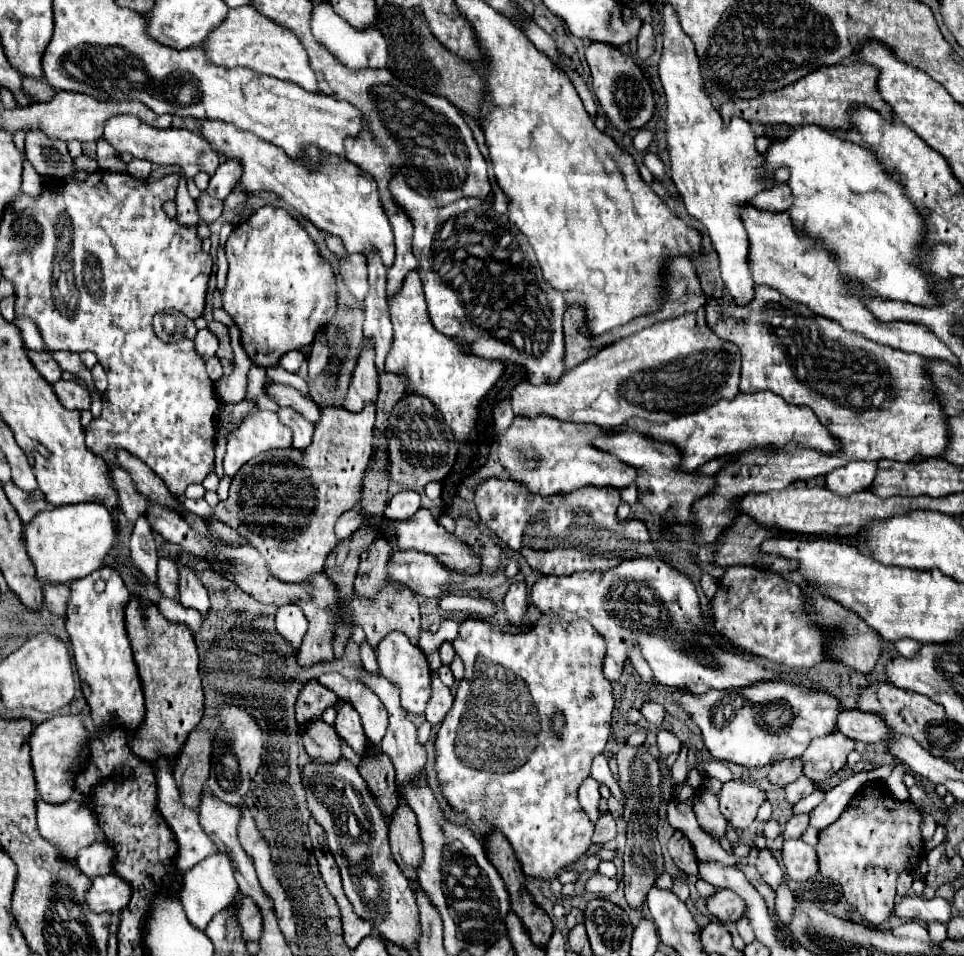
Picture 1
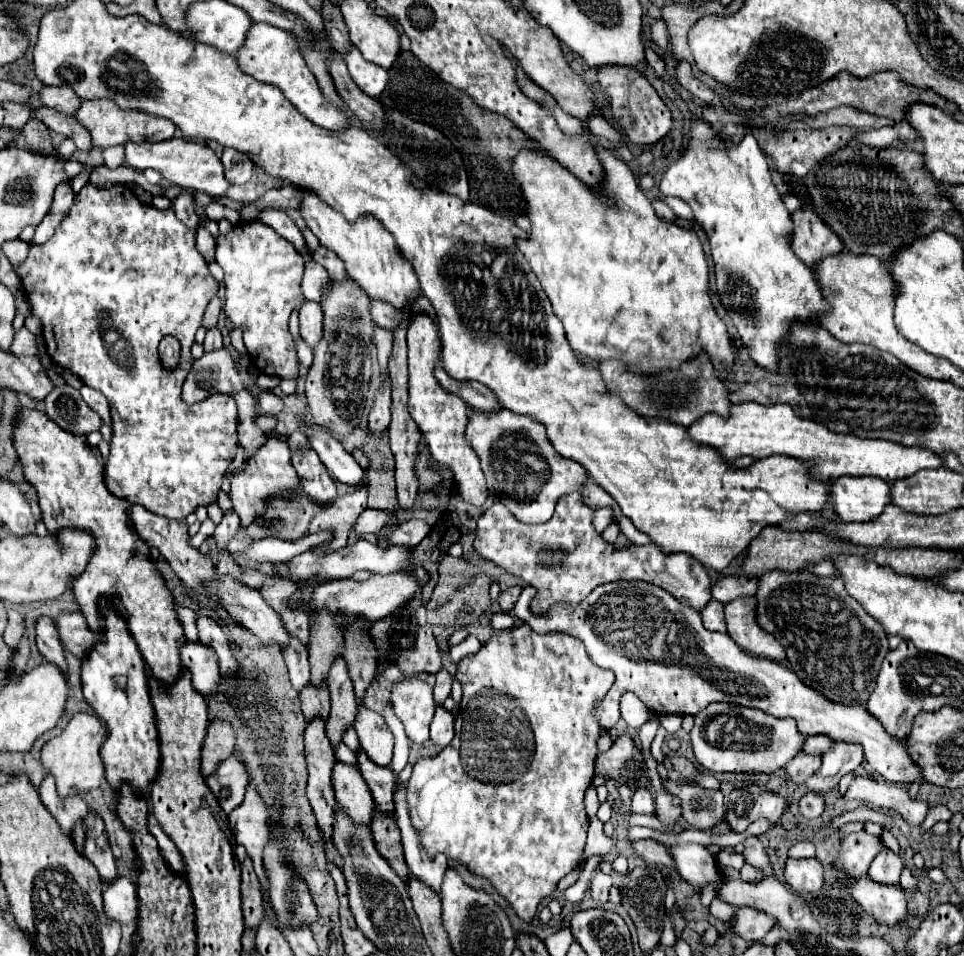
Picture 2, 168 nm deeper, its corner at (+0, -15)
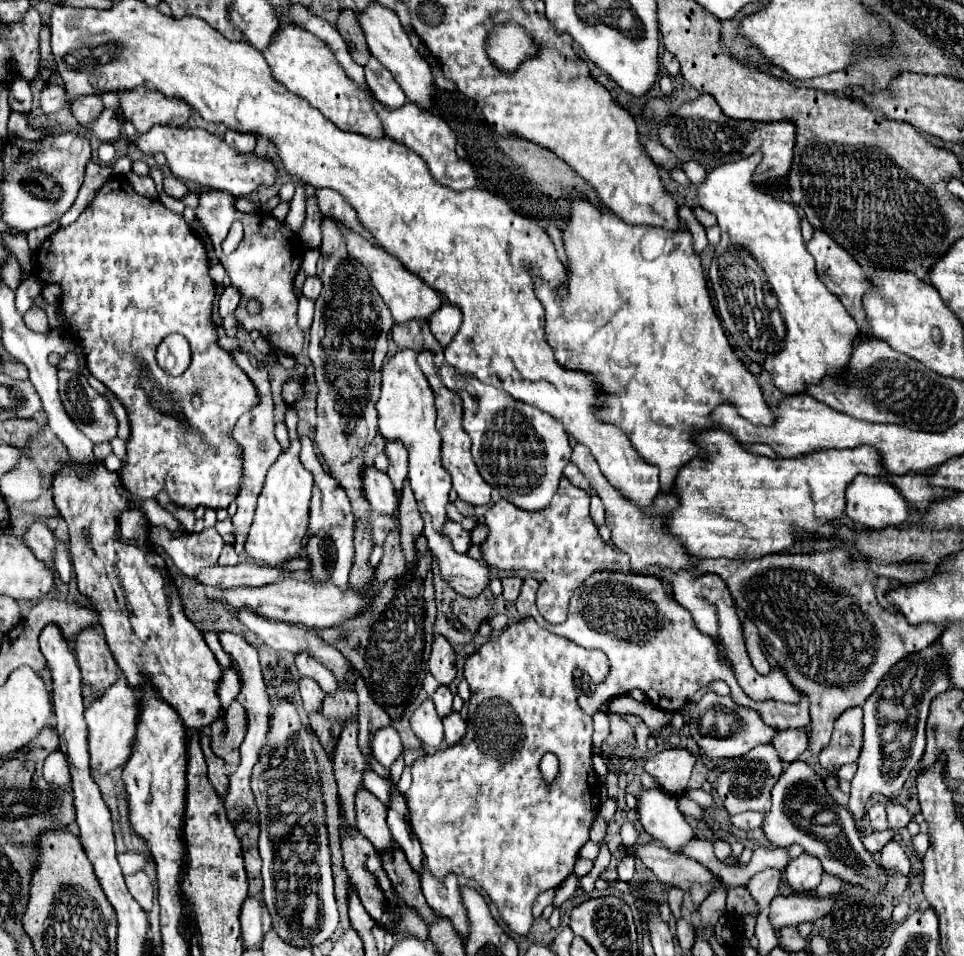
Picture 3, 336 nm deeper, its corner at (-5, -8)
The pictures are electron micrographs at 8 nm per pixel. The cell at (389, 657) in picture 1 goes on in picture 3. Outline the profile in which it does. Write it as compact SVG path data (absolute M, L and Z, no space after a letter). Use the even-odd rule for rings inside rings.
M425 700L411 716L411 728L423 746L439 748L443 742L443 724L435 712L433 700Z

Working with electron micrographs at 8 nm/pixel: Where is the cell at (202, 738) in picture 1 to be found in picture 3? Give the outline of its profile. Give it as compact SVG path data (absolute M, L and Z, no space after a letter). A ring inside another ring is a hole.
M233 700L231 706L225 710L221 720L215 720L211 724L213 734L213 750L219 758L223 758L227 764L239 762L239 746L243 742L243 736L247 732L247 716L245 708Z

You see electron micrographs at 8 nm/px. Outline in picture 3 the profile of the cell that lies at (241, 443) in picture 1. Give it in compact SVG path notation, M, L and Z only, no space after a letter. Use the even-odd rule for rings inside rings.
M293 408L286 412L285 423L291 436L291 446L277 458L277 462L267 472L263 492L257 500L255 520L251 524L247 544L245 544L245 554L249 554L259 564L267 564L267 566L279 566L291 558L301 556L303 552L301 538L307 534L309 502L313 490L313 476L299 460L301 444L297 438L298 416Z

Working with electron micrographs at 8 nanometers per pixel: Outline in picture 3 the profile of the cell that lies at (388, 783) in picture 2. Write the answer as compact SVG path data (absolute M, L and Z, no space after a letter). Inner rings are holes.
M393 786L393 800L391 800L387 822L389 822L389 830L391 830L395 844L405 852L411 868L421 876L421 872L423 872L423 850L419 844L419 838L411 830L409 810L407 810L405 798L397 792L395 786Z

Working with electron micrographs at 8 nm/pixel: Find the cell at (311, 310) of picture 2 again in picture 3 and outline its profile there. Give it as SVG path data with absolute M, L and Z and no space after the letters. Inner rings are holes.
M307 276L305 278L305 284L303 284L303 296L315 300L321 292L321 284L319 284L319 278L317 276Z

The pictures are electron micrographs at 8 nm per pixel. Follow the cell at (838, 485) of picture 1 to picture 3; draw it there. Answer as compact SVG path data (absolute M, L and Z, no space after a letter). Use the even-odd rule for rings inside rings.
M857 476L847 488L847 516L863 530L881 530L909 520L909 504L883 478Z

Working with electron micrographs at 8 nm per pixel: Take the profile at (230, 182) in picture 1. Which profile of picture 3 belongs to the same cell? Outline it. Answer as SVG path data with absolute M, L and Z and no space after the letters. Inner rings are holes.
M229 128L225 132L225 142L241 152L253 152L255 148L255 136L247 136L247 132L231 132Z

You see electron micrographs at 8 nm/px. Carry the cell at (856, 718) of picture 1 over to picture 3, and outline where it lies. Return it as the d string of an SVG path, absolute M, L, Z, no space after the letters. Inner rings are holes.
M787 728L787 730L779 730L775 734L775 740L771 740L771 744L775 746L775 750L783 762L793 762L801 756L801 752L807 750L809 738L805 732L797 730L797 728Z

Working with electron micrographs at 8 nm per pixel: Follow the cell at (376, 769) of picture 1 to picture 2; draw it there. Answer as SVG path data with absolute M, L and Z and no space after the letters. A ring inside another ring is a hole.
M376 809L372 815L370 827L372 827L374 843L376 843L376 849L380 851L380 855L390 863L390 867L400 875L402 881L408 881L410 871L404 861L400 831L398 831L394 815L378 815L378 809Z

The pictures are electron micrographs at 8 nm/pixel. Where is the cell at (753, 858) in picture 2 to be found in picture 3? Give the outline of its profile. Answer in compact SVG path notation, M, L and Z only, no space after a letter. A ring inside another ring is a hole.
M741 812L741 814L731 816L731 824L745 830L745 832L749 832L753 828L761 828L761 822L763 822L761 812Z

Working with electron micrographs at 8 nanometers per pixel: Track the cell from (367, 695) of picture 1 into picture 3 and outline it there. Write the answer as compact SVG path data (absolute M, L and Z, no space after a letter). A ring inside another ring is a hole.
M393 726L381 728L373 736L373 756L381 766L391 768L391 764L399 758L401 752L403 752L403 746L401 746L399 734L397 734L397 730Z

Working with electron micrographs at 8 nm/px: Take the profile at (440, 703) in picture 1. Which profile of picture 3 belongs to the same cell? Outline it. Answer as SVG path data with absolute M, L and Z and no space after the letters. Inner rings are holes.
M457 712L447 716L447 720L443 720L443 726L445 726L445 742L449 746L457 744L465 736L465 732L467 732L467 724L465 724L465 720Z

